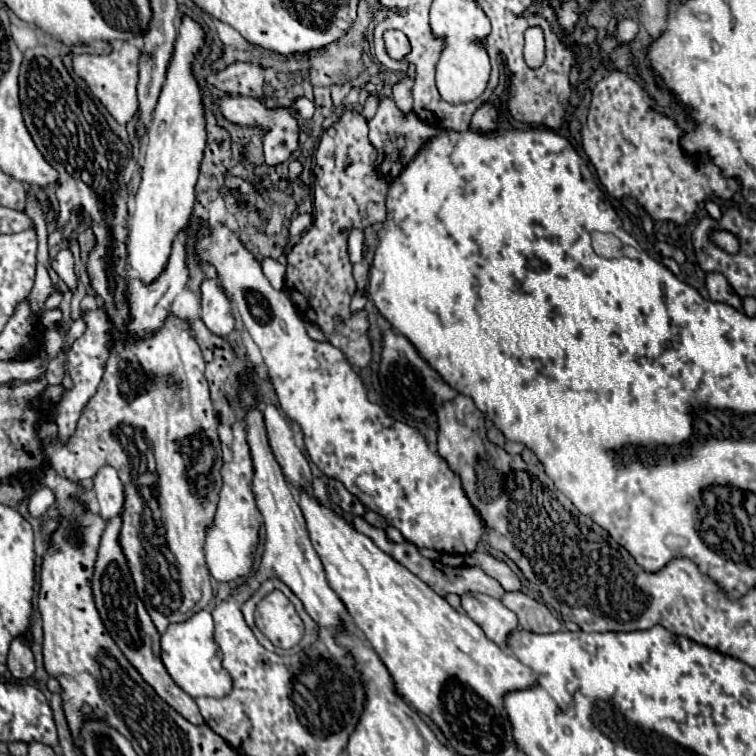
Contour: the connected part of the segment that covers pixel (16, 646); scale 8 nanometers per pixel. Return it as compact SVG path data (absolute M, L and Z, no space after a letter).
M17 636L11 642L9 648L9 658L7 658L7 668L17 680L27 680L35 672L35 660L31 648L23 642L23 636Z

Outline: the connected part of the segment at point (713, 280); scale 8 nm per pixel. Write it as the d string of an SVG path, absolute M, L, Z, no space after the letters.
M709 272L705 284L713 302L723 302L741 310L741 298L733 292L733 288L729 288L729 282L725 280L725 276L721 276L721 272Z

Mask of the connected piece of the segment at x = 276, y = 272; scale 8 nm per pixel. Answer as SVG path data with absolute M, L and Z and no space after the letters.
M263 258L261 268L263 268L263 274L267 276L267 280L271 282L271 286L283 288L283 282L285 282L285 266L281 262L277 262L273 258Z

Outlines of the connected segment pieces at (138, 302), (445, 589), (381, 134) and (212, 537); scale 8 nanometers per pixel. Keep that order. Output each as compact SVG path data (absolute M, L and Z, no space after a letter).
M183 228L177 234L177 240L173 242L173 252L169 256L169 264L165 266L165 272L161 272L161 276L157 276L157 280L153 280L153 284L141 284L141 278L137 276L137 272L133 272L133 268L129 270L129 278L127 278L127 298L129 298L129 306L131 306L131 322L127 324L129 338L137 340L143 336L149 336L163 326L163 320L169 314L173 298L185 288L187 278L189 278L185 246L187 246L187 230Z
M355 516L351 524L353 524L353 528L355 528L357 532L369 536L385 554L389 554L389 556L395 558L399 564L403 564L405 568L409 568L409 570L411 570L415 576L419 576L435 594L439 594L439 596L443 596L443 598L445 598L447 594L459 594L459 596L461 596L461 594L465 594L465 592L479 592L479 594L487 594L487 596L493 596L493 598L501 598L501 596L505 594L505 590L501 588L501 584L499 584L495 578L487 576L481 568L475 568L475 566L453 568L453 566L445 566L445 564L441 564L441 562L427 560L427 558L423 558L423 556L419 554L417 546L413 546L413 544L409 544L409 542L395 544L395 542L387 540L387 536L385 536L383 530L379 530L379 528L375 528L375 526L371 526L371 524L367 524L361 516Z
M383 96L379 100L379 110L369 120L369 142L375 146L377 156L379 156L375 160L377 174L383 176L387 182L393 182L401 174L401 168L405 168L405 164L409 164L409 160L413 160L413 156L421 150L421 144L437 136L437 132L441 130L425 124L419 116L413 116L413 112L403 114L395 106L395 100L391 96Z
M235 422L233 424L233 444L231 444L231 462L223 462L221 466L221 478L223 486L219 492L219 504L217 512L213 516L211 526L207 528L205 536L205 558L207 568L213 574L217 582L231 582L239 576L245 576L251 572L253 554L259 542L259 520L257 520L257 506L255 496L251 492L251 476L253 476L253 464L249 456L249 444L245 440L245 424Z

